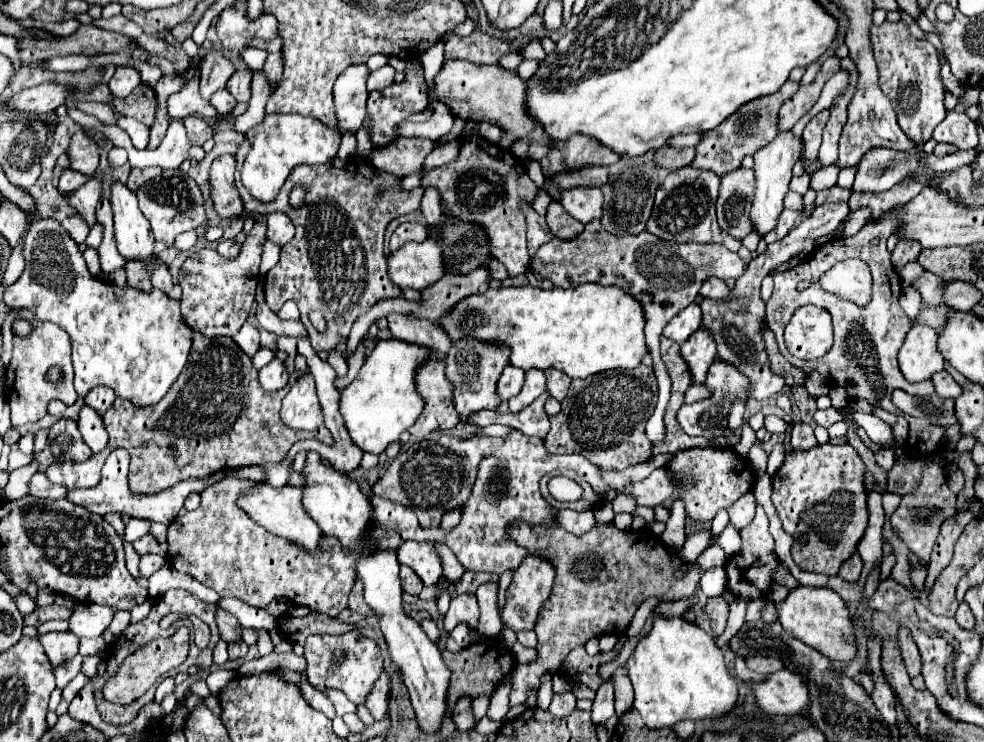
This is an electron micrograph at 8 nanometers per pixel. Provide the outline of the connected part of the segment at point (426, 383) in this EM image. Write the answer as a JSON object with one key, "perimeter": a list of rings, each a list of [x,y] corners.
{"perimeter":[[[428,358],[418,368],[416,390],[424,400],[424,412],[408,430],[412,436],[426,438],[430,432],[446,432],[458,424],[458,414],[452,406],[452,384],[444,374],[444,358]]]}

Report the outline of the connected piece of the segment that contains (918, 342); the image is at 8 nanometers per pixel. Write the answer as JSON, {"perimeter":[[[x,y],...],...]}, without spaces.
{"perimeter":[[[914,324],[900,348],[898,362],[904,378],[908,382],[928,380],[934,372],[944,368],[944,358],[936,348],[938,334],[930,326]]]}

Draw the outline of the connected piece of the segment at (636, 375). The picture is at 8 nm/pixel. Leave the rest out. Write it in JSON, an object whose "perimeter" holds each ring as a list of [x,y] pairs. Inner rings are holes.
{"perimeter":[[[640,364],[634,370],[608,370],[584,380],[576,378],[570,384],[568,396],[562,402],[562,410],[550,416],[550,432],[544,438],[544,446],[552,454],[582,454],[602,470],[624,470],[638,462],[646,462],[652,456],[652,442],[646,438],[644,426],[652,416],[658,400],[658,384],[652,368]],[[624,410],[624,426],[620,422]],[[602,418],[604,420],[596,422]]]}

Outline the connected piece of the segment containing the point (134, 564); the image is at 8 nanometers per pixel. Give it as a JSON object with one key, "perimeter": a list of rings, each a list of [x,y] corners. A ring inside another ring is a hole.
{"perimeter":[[[124,542],[124,550],[126,550],[126,566],[128,566],[128,572],[132,574],[132,578],[134,578],[134,580],[142,578],[142,574],[140,574],[140,568],[138,568],[140,556],[134,552],[134,548],[132,548],[128,542]]]}

